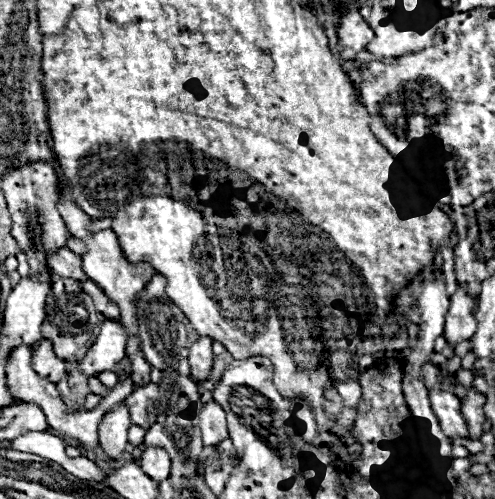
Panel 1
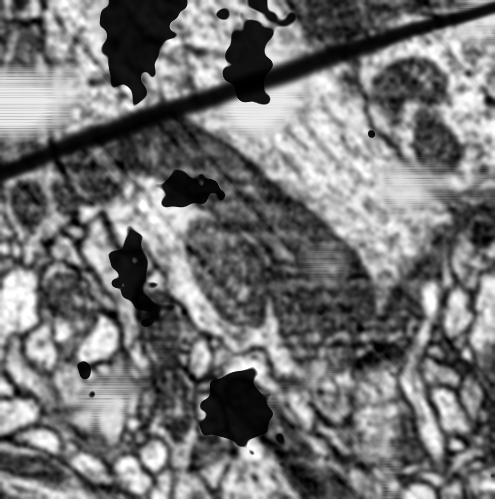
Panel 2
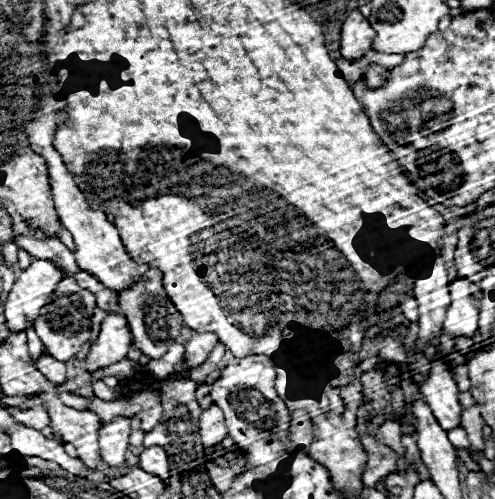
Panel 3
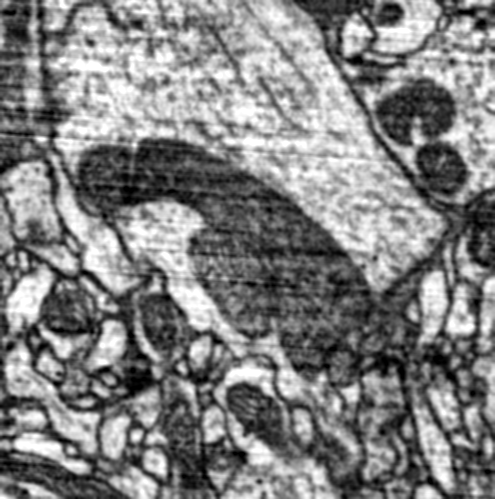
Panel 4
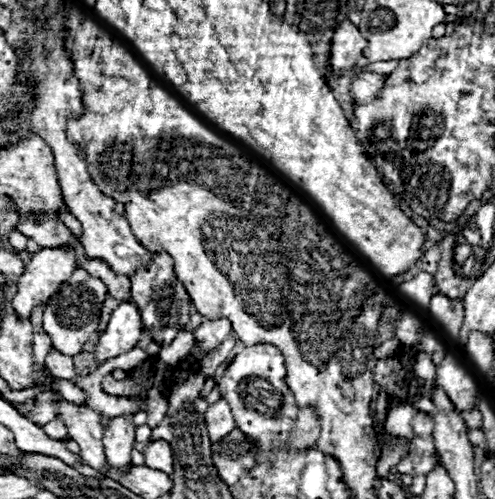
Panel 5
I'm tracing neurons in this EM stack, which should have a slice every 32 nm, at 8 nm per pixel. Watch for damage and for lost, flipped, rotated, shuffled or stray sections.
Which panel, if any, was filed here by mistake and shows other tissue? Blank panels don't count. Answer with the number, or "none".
none

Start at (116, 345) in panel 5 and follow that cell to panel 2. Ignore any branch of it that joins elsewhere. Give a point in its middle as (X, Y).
(101, 346)

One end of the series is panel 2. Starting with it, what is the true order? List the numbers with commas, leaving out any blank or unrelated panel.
2, 1, 4, 3, 5

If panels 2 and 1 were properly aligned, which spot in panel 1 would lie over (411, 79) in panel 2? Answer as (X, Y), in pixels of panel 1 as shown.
(416, 95)

